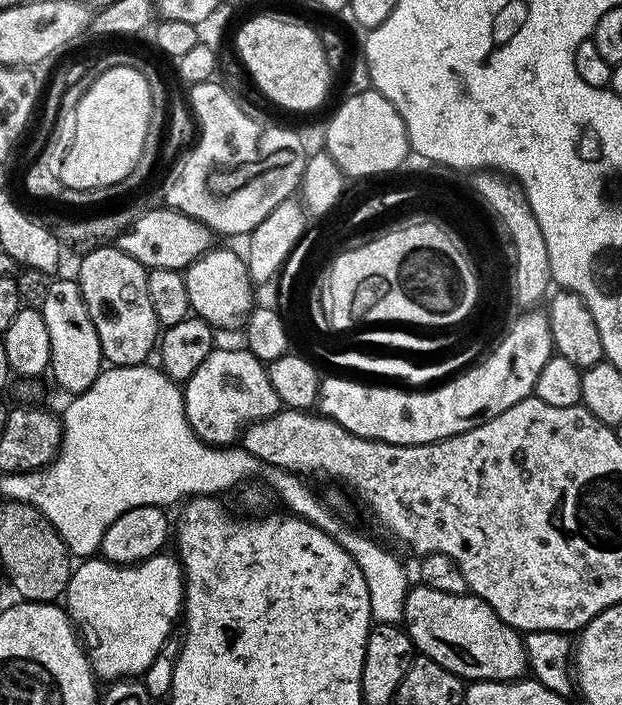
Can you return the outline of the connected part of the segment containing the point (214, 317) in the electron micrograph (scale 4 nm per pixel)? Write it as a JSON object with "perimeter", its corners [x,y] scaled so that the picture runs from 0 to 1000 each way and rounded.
{"perimeter":[[[352,349],[318,365],[296,386],[299,413],[305,416],[309,443],[322,452],[339,460],[342,467],[379,465],[391,467],[399,457],[399,448],[408,435],[405,413],[408,404],[399,393],[399,377],[391,362],[365,357]]]}

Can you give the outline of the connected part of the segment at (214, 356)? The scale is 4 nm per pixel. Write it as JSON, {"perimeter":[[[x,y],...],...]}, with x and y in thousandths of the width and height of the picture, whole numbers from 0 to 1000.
{"perimeter":[[[386,491],[386,494],[342,492],[331,513],[325,513],[325,519],[318,519],[318,525],[312,525],[312,530],[305,530],[305,536],[294,540],[293,555],[299,593],[305,599],[312,616],[318,616],[318,621],[333,630],[349,633],[378,631],[399,603],[426,596],[429,590],[439,590],[453,577],[447,559],[441,559],[441,548],[434,548],[426,512],[416,511],[392,491]]]}

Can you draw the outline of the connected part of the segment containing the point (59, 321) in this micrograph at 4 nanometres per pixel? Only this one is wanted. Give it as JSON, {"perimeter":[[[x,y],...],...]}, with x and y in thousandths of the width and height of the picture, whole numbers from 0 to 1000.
{"perimeter":[[[121,396],[87,399],[72,411],[71,427],[63,427],[61,435],[80,474],[80,533],[109,559],[137,556],[151,548],[170,512],[158,485],[158,468],[151,468],[151,455],[145,452],[145,440],[138,440],[127,401]]]}

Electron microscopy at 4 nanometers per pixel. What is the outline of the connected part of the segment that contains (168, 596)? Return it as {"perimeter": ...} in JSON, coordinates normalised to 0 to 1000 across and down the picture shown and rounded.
{"perimeter":[[[264,787],[243,789],[240,794],[228,794],[222,800],[178,800],[175,794],[166,791],[135,791],[117,804],[116,817],[111,820],[111,828],[106,831],[100,847],[100,857],[111,877],[116,878],[116,884],[125,892],[125,901],[141,926],[141,936],[148,942],[148,952],[162,966],[182,967],[201,962],[223,960],[238,949],[241,939],[248,939],[248,928],[254,928],[254,922],[260,922],[260,916],[278,901],[277,879],[288,881],[291,878],[296,861],[296,807],[281,787]]]}

